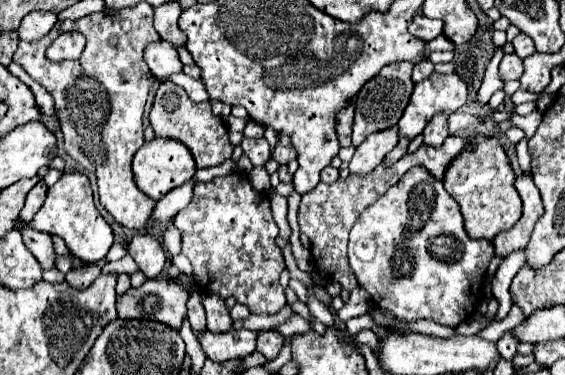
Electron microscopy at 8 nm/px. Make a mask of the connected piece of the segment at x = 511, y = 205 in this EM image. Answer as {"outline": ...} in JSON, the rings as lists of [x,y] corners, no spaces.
{"outline":[[[476,134],[468,138],[468,148],[462,156],[452,160],[448,172],[444,172],[442,184],[446,192],[458,202],[464,216],[464,228],[470,238],[492,240],[498,232],[512,228],[522,214],[522,200],[514,188],[514,170],[500,142],[492,136]]]}

